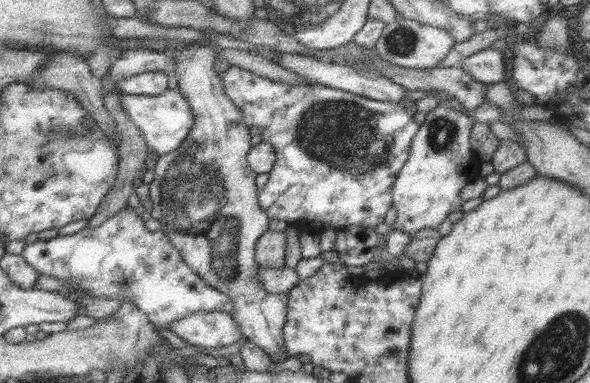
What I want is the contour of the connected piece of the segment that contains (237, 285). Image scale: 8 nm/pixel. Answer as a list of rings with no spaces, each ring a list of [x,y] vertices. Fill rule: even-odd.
[[[205,41],[191,42],[185,49],[178,51],[178,68],[175,75],[178,87],[189,100],[194,113],[194,126],[176,152],[159,156],[154,169],[154,180],[150,183],[150,199],[153,202],[151,215],[161,224],[161,229],[182,248],[185,262],[212,288],[228,294],[234,300],[234,313],[243,336],[254,345],[264,349],[273,360],[284,362],[289,354],[284,340],[288,323],[288,293],[270,295],[258,279],[260,265],[257,262],[257,242],[269,231],[270,215],[262,208],[260,192],[256,186],[258,173],[250,168],[249,152],[252,150],[252,136],[245,112],[226,92],[221,74],[216,72],[216,46]]]

